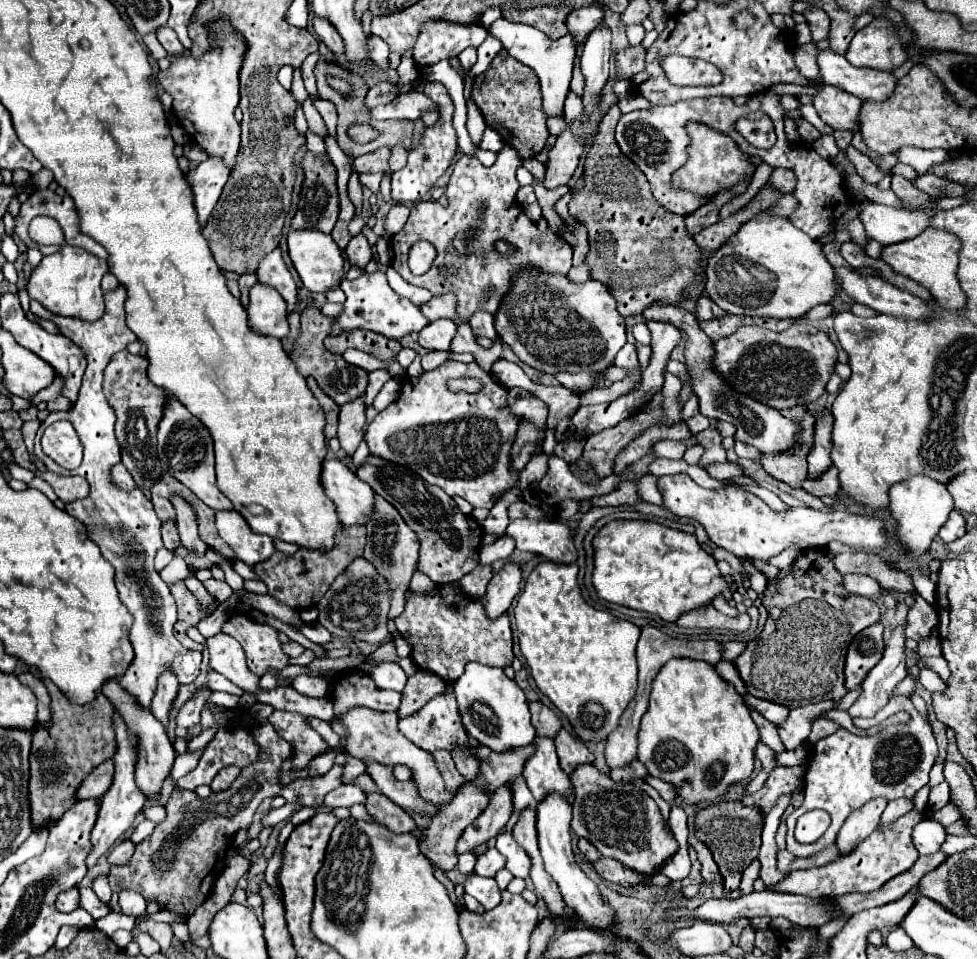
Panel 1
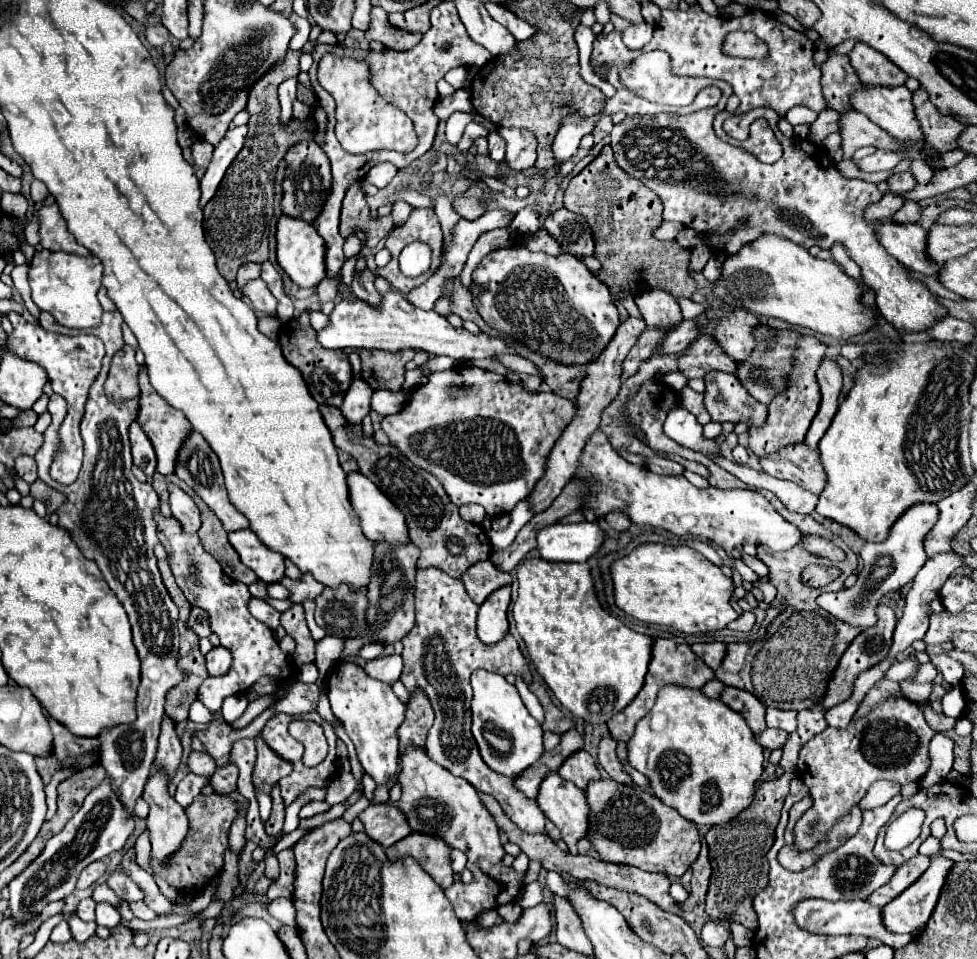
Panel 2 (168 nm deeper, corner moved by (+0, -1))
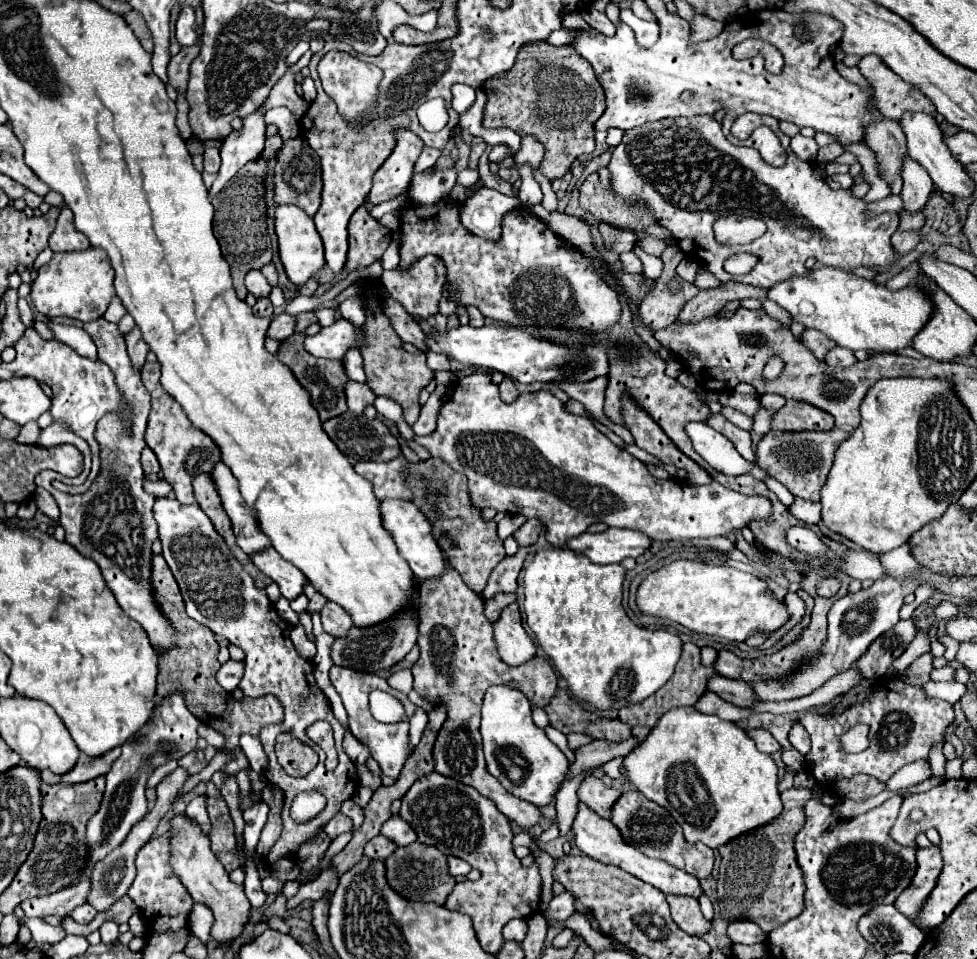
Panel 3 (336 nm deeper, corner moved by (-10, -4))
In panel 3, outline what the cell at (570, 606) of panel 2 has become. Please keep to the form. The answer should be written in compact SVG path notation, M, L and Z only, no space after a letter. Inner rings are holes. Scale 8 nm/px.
M562 546L538 550L524 574L524 608L528 616L526 624L534 632L540 648L554 662L560 676L568 682L568 690L578 700L584 700L598 710L620 710L628 704L646 700L672 676L674 666L682 654L680 636L668 630L640 628L630 622L622 608L624 572L626 570L620 564L592 564L586 556L580 556Z

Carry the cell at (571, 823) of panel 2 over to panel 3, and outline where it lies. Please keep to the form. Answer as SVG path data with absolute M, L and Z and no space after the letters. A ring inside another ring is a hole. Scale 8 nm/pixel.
M578 802L578 812L576 812L576 818L572 822L572 834L574 834L574 844L590 858L602 862L602 864L610 864L610 866L618 866L634 876L638 876L640 880L648 882L648 884L654 884L658 890L662 890L664 894L672 892L672 894L684 894L684 896L700 896L702 894L702 888L700 888L700 882L698 878L686 874L684 870L678 870L662 860L654 860L654 858L648 858L644 856L640 850L632 848L630 844L626 844L618 832L618 828L608 820L608 818L602 818L598 816L596 812L592 812L590 806L586 806L584 802Z

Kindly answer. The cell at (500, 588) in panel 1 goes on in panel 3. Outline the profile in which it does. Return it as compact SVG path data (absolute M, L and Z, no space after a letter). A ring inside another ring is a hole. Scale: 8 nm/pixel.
M516 602L508 604L500 612L500 618L492 622L492 632L498 654L506 664L518 666L536 654L534 640L522 628L522 618Z

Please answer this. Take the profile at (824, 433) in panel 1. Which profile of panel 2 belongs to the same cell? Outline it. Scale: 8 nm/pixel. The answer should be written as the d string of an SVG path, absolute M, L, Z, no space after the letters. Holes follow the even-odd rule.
M824 357L816 375L818 375L820 391L822 391L822 403L820 403L820 411L814 417L812 427L806 435L806 443L812 449L816 449L822 435L828 431L828 427L838 411L838 397L840 397L840 389L842 389L842 369L836 361Z

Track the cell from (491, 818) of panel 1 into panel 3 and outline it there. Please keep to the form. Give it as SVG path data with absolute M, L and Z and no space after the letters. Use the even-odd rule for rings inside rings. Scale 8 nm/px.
M634 738L626 740L626 742L608 742L608 740L592 740L586 746L580 746L578 750L574 750L574 762L568 766L568 772L562 780L568 782L574 776L580 776L584 770L592 770L594 766L606 764L608 760L616 758L616 756L626 756L638 742Z

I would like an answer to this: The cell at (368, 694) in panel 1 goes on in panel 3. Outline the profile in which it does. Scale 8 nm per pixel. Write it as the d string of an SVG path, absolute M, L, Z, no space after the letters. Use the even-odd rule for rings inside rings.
M332 666L330 670L330 680L332 680L332 686L336 688L336 692L340 694L342 698L342 704L348 712L348 722L350 722L350 732L356 736L358 742L362 742L368 750L370 750L370 756L380 764L384 776L388 778L396 778L406 762L406 758L410 756L410 724L406 720L402 722L394 722L394 724L382 724L378 722L372 714L370 714L370 708L368 708L368 694L372 690L384 690L388 694L392 694L394 698L398 698L404 706L404 712L406 712L406 718L410 718L414 714L414 704L408 700L408 696L404 692L398 692L394 688L390 688L390 684L380 678L378 674L372 674L372 672L358 672L358 670L350 670L350 668L340 668L340 666Z

